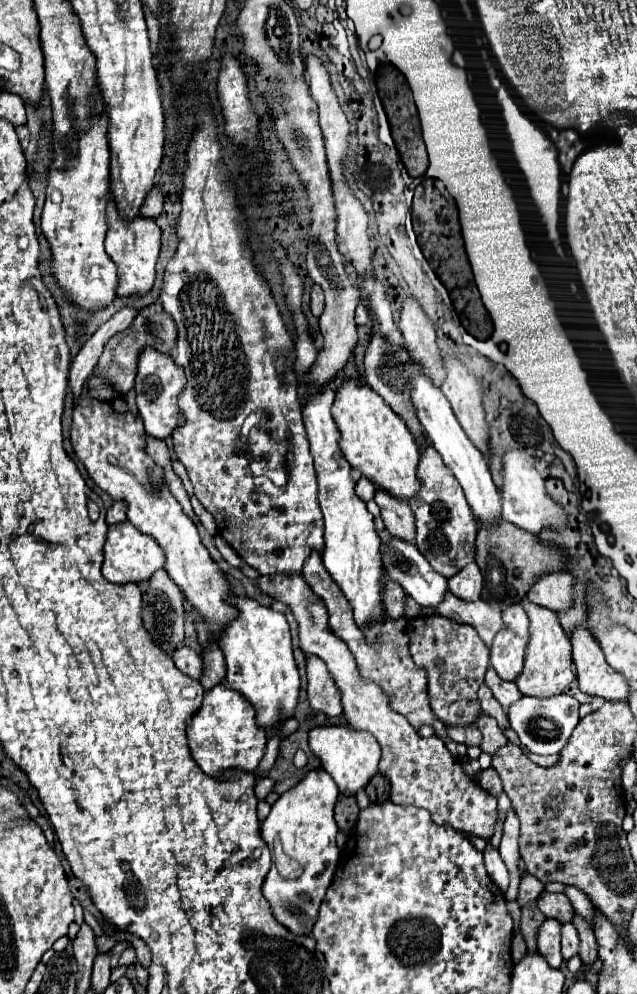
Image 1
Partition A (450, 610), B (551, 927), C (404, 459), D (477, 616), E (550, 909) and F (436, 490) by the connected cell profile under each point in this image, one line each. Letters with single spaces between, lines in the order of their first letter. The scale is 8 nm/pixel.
A D
B
C
E
F

